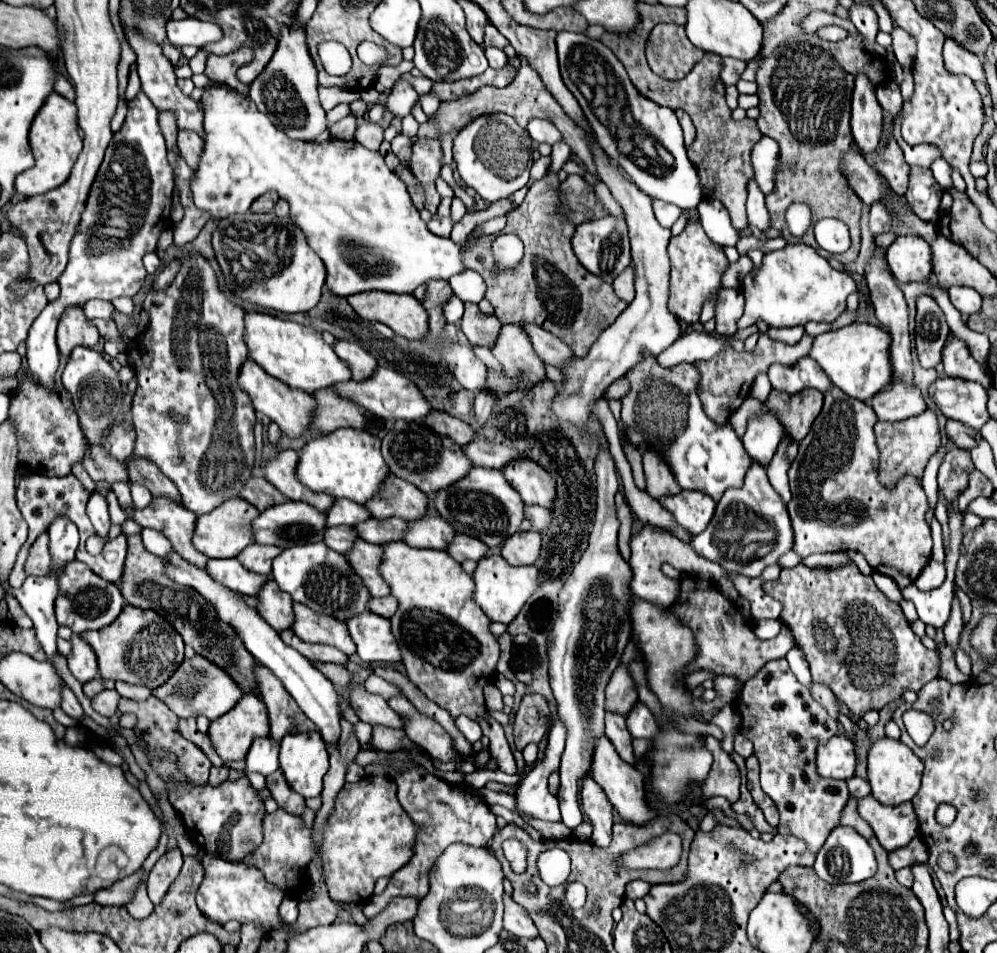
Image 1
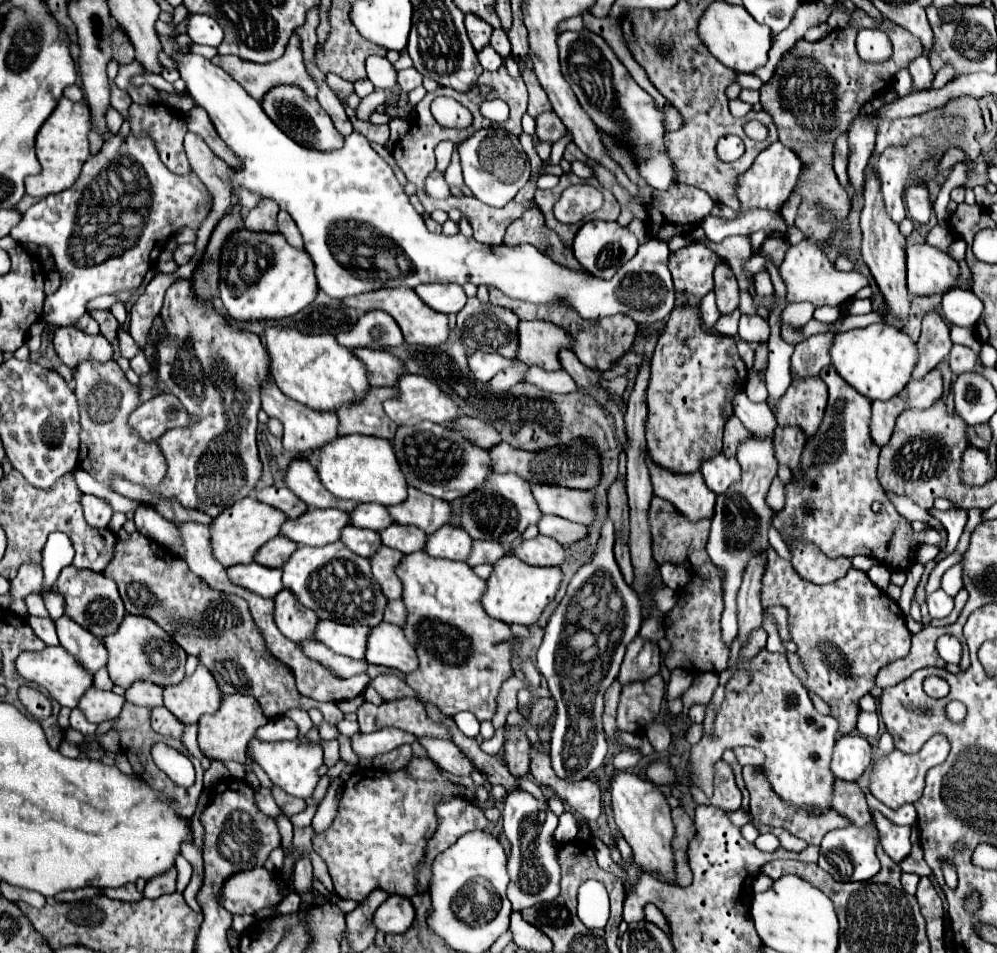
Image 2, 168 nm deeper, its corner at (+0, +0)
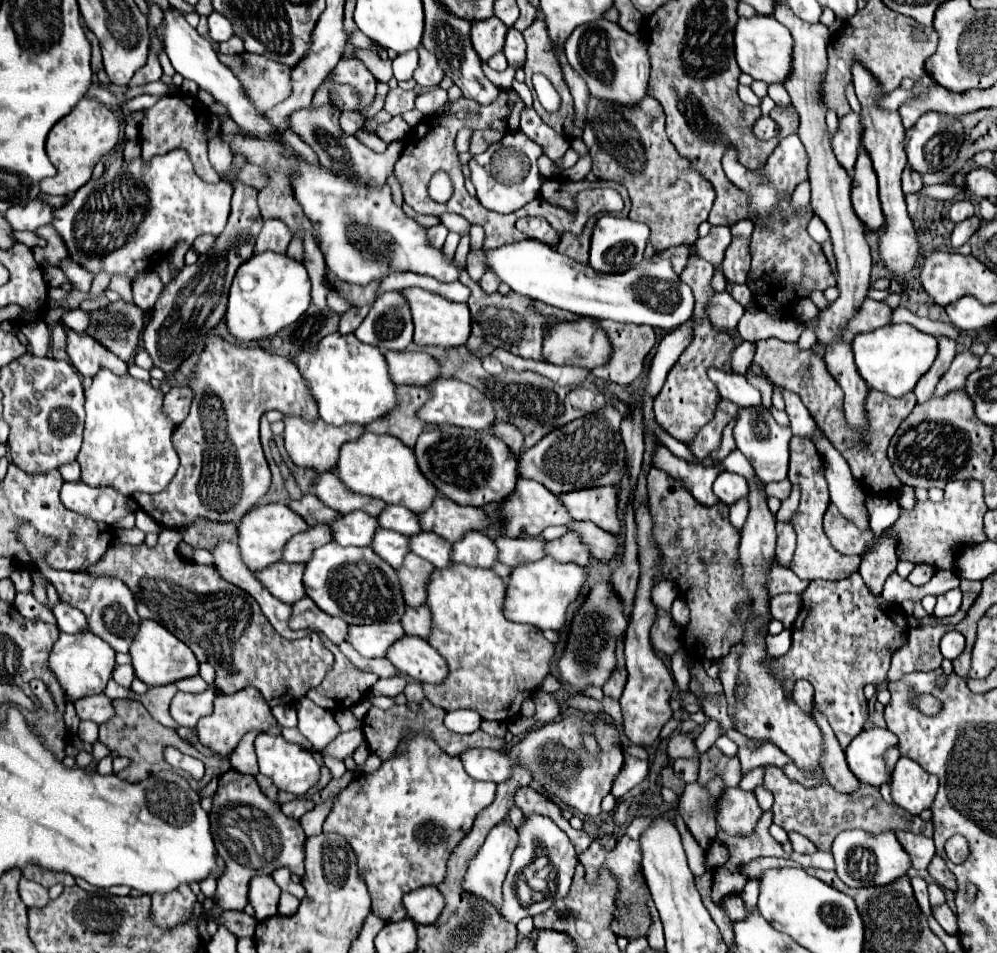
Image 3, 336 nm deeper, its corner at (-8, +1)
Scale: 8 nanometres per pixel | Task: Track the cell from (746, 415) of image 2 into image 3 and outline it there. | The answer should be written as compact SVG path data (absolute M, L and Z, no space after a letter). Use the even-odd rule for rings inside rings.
M712 368L708 372L708 378L714 382L722 398L732 400L740 408L744 406L760 406L760 392L748 382L744 374L726 374L718 368Z

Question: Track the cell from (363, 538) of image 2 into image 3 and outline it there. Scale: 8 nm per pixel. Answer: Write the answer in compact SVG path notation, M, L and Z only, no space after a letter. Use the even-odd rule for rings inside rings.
M380 528L380 530L376 532L372 550L374 550L380 558L384 558L392 568L398 570L398 566L402 566L402 562L404 562L404 556L410 552L410 538L398 534L398 532Z

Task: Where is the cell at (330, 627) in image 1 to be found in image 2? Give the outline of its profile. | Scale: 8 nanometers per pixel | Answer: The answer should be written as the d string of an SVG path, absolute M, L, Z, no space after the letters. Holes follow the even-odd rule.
M320 621L316 625L312 639L326 643L326 647L330 647L334 653L340 653L340 655L346 655L352 659L364 659L368 633L370 633L370 627Z

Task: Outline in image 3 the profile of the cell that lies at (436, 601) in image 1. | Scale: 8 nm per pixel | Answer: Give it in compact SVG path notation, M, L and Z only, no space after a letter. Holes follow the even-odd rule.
M452 564L450 568L432 572L426 606L432 610L434 624L428 642L440 652L440 656L450 666L450 676L442 684L438 686L422 684L426 698L434 706L444 708L446 712L468 708L468 710L476 710L484 720L498 720L508 724L518 718L522 702L526 698L532 698L540 690L544 678L550 676L554 644L550 644L538 628L530 624L514 624L506 620L504 598L506 598L506 584L492 570Z

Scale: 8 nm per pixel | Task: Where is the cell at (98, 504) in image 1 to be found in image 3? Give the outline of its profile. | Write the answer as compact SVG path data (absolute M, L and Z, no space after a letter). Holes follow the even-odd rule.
M64 482L60 490L60 500L68 510L104 522L112 528L126 514L134 512L128 506L130 498L116 492L114 488L92 488L84 482Z

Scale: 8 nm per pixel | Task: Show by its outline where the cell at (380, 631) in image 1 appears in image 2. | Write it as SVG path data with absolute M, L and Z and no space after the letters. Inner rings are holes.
M382 621L378 627L372 627L366 645L366 661L392 667L402 673L412 673L418 667L416 651L406 641L402 629L386 621Z

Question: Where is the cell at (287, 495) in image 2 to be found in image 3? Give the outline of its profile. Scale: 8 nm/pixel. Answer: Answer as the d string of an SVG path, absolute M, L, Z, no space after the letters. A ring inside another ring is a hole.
M304 494L302 500L288 500L288 506L298 512L310 526L314 524L330 524L338 518L338 512L324 506L316 494Z

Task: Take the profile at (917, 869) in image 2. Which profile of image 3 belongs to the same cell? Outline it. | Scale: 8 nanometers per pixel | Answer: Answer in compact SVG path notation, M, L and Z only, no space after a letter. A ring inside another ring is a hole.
M936 856L936 858L930 862L928 874L930 874L942 888L948 888L948 890L956 892L956 888L958 888L958 886L956 886L956 878L954 878L954 874L948 870L946 862L944 862L940 856Z

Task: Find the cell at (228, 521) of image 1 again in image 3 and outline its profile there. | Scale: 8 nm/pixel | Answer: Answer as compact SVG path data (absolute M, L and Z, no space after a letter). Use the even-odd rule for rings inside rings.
M266 504L266 506L256 506L252 508L244 518L242 522L238 524L238 546L242 550L242 560L246 562L246 566L254 572L258 570L264 570L266 566L274 564L274 562L280 562L282 558L282 550L286 546L286 542L302 532L302 530L308 530L310 526L296 514L292 512L286 504Z

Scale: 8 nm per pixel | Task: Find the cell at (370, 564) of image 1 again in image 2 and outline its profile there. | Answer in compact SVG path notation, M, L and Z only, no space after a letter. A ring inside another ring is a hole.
M380 547L370 557L374 579L382 587L382 593L386 595L386 599L400 599L402 597L402 585L394 573L394 567L400 563L402 557L404 557L404 553L390 549L390 547Z

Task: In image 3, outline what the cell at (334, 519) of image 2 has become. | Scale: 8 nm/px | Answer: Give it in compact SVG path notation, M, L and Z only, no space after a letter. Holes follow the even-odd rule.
M360 510L340 516L330 526L334 540L342 546L370 546L370 542L374 542L374 530L380 528L374 516Z

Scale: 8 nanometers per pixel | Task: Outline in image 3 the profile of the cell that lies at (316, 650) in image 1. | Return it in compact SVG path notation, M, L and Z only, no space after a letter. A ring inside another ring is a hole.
M342 642L340 644L340 650L362 670L366 672L374 672L378 674L380 678L392 678L398 674L398 670L394 668L394 664L388 660L388 658L362 658L348 642Z

